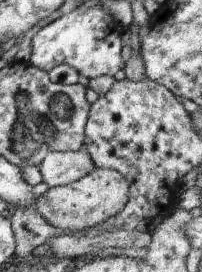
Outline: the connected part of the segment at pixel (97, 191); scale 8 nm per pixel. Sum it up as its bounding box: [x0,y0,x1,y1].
[37,168,130,233]

